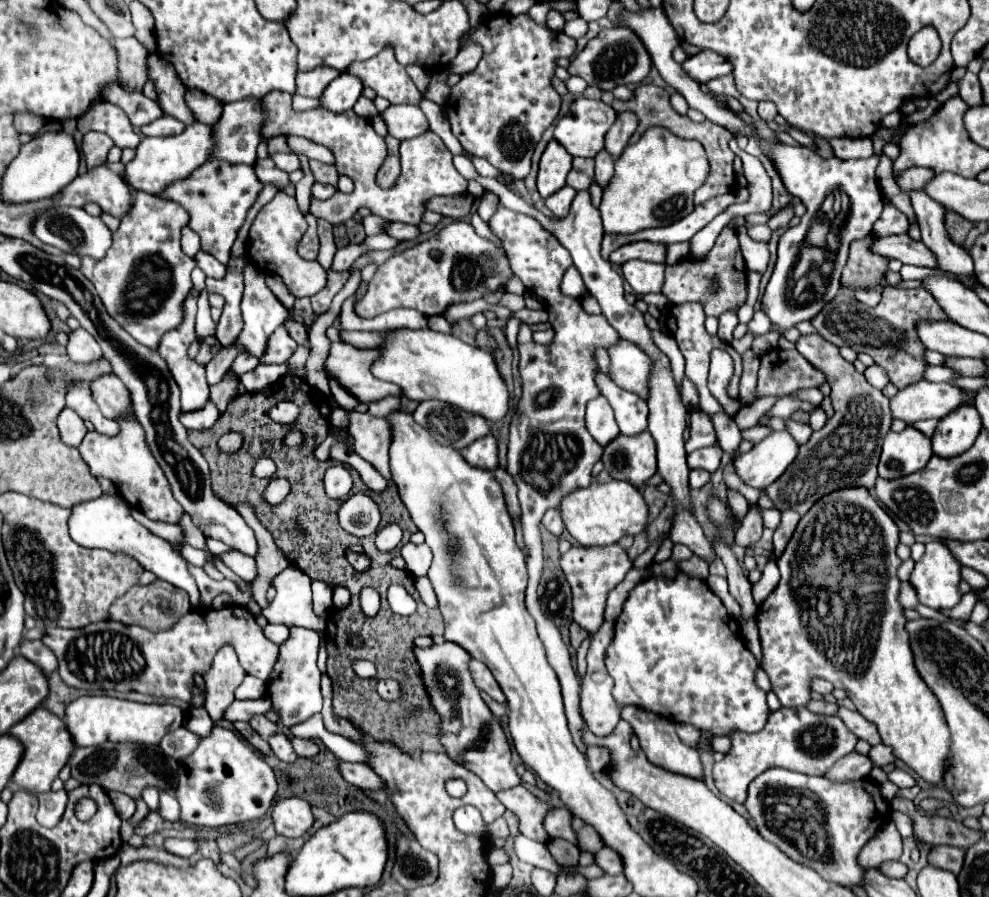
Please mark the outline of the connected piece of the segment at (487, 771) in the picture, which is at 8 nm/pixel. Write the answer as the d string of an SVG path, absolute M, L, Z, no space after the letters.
M440 644L430 648L414 646L416 662L420 666L424 688L430 696L430 702L440 716L440 744L444 752L460 766L476 774L492 792L508 790L520 784L520 778L510 760L510 744L508 738L490 712L490 708L480 698L480 690L472 684L472 676L468 672L468 652L456 648L456 644Z

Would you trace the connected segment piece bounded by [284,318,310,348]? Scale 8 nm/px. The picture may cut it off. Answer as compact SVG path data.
M288 318L286 322L284 322L284 326L288 328L288 332L290 332L290 336L300 344L300 346L308 346L310 348L310 340L308 340L308 332L304 330L304 324L300 324L300 322L294 322L292 318Z

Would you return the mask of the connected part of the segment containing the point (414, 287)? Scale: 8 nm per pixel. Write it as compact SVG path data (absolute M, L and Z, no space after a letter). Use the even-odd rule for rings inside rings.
M452 222L434 238L408 248L378 266L374 278L368 282L366 294L356 304L356 314L362 318L374 318L394 308L414 308L426 316L444 316L454 304L447 302L447 298L482 298L502 286L510 276L512 268L506 262L502 248L480 238L470 224ZM432 250L440 252L438 260L430 256Z

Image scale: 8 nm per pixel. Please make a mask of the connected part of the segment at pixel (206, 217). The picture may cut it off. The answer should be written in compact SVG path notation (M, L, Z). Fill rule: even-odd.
M210 160L208 164L196 168L190 176L168 184L156 196L162 200L172 200L188 208L190 212L190 228L200 236L202 250L212 254L222 264L228 264L232 244L242 228L248 210L256 202L264 184L258 180L252 166L246 164L230 164L226 160Z

